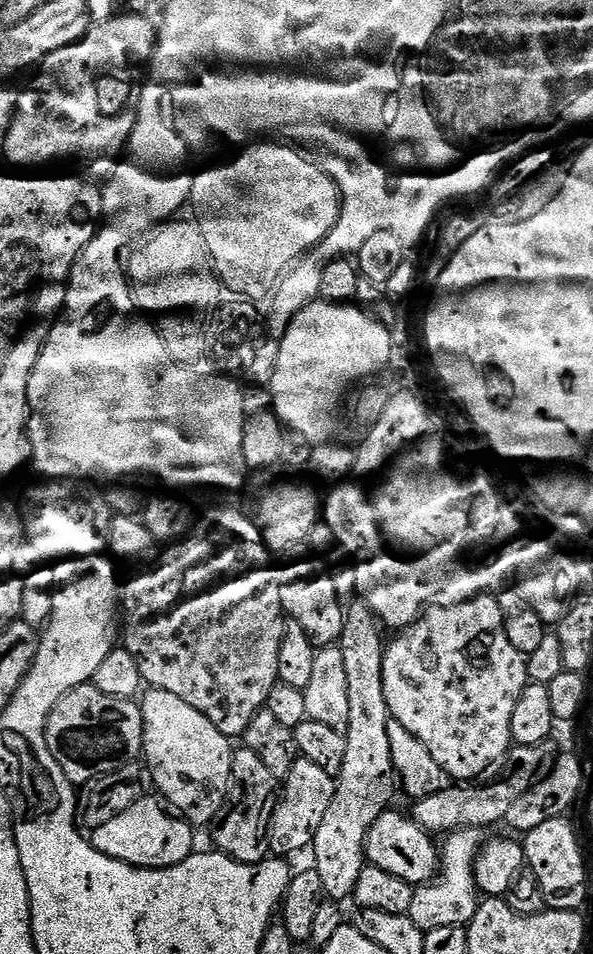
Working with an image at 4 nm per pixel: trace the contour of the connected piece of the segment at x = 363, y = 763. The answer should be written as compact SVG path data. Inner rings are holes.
M356 602L351 609L347 609L344 618L344 629L338 641L338 647L342 650L342 659L346 665L346 679L348 679L348 701L350 701L350 726L346 726L344 737L346 738L346 759L342 762L342 770L335 777L336 793L334 802L330 802L330 810L322 817L322 826L318 826L318 834L314 834L314 842L310 849L313 856L314 867L318 878L322 878L324 895L329 901L344 902L351 897L352 891L358 886L358 874L366 866L364 843L368 832L378 822L383 812L393 807L392 799L398 796L398 777L396 767L390 754L390 738L388 734L388 707L386 706L386 694L382 690L382 662L386 647L386 636L383 636L381 625L378 623L372 611L363 602Z

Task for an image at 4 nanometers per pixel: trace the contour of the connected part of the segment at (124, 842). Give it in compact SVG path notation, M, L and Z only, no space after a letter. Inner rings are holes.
M141 798L130 810L122 810L110 822L91 829L92 845L102 854L135 868L173 868L178 862L186 862L192 856L193 825L173 814L163 803L148 799Z

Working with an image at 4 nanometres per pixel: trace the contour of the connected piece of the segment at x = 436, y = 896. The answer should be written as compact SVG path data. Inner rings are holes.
M468 828L465 832L454 832L443 837L444 848L439 849L440 867L438 875L430 884L417 887L412 894L410 910L407 916L412 919L414 926L418 926L423 932L438 930L442 926L458 926L463 928L467 926L474 918L476 906L478 903L478 889L472 864L476 860L476 853L480 851L481 844L486 839L485 833L479 828Z

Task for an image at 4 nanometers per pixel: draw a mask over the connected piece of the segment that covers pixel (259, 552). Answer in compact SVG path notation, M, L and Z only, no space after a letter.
M212 508L208 513L201 515L196 523L192 525L192 531L182 540L169 544L163 549L160 561L153 566L149 572L133 578L129 584L125 583L122 588L122 647L134 658L138 666L138 674L141 681L149 689L157 688L166 690L166 694L175 694L182 698L189 706L194 706L224 736L229 738L243 737L250 722L267 705L270 698L270 690L278 683L278 650L282 650L282 638L286 627L286 613L282 606L282 572L272 565L273 553L264 543L260 527L256 525L255 519L236 508Z

